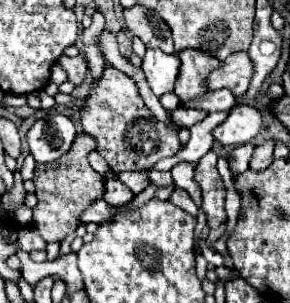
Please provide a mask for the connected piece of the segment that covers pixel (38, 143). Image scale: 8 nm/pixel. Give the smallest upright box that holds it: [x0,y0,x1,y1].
[28,112,76,162]

